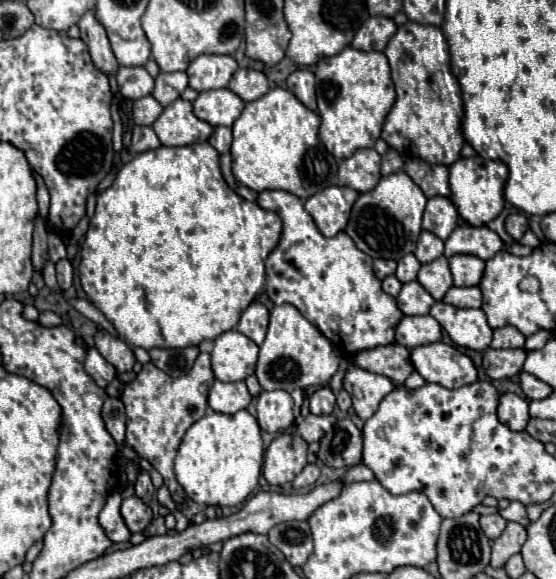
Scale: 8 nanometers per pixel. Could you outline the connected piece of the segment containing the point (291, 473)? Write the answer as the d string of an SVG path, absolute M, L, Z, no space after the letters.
M284 432L282 436L274 438L264 454L264 468L262 468L262 474L268 480L268 484L282 486L286 482L292 482L308 464L306 454L308 444L300 436Z

